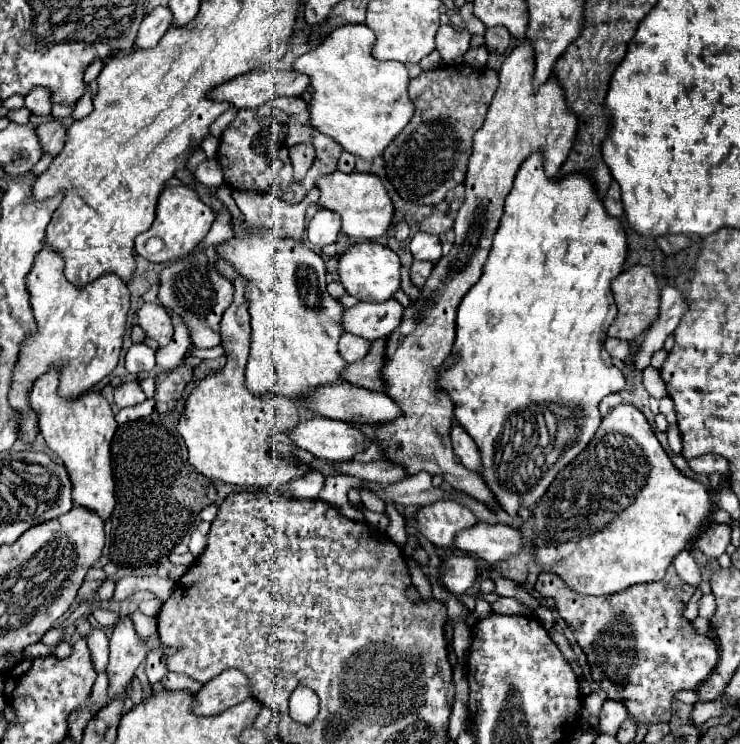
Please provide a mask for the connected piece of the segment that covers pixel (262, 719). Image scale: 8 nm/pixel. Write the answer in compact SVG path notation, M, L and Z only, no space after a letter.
M262 706L262 710L260 710L260 714L258 714L258 718L256 718L256 724L254 724L254 728L266 728L270 722L274 722L276 720L276 716L274 716L274 712L268 708L268 706Z

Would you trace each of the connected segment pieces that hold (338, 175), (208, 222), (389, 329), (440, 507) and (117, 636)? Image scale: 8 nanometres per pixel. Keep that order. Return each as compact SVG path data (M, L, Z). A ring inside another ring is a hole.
M332 172L316 182L320 188L320 204L342 216L342 232L356 240L378 240L388 234L394 218L394 204L378 174L372 172Z
M186 184L168 186L158 200L156 220L154 220L152 228L136 238L136 252L150 262L172 262L172 260L184 258L206 238L214 220L216 220L214 210L200 200L196 190L190 190L190 186L186 186ZM152 236L158 236L158 238L164 240L164 248L158 254L148 254L146 248L144 248L146 240L152 238Z
M398 300L390 302L358 302L346 310L342 318L344 330L366 340L388 338L402 324L404 306Z
M436 502L430 506L422 506L418 510L418 530L424 534L434 546L442 550L456 548L456 536L462 530L468 530L478 520L470 510L458 506L456 502Z
M120 614L110 636L110 662L106 668L110 678L110 700L114 696L124 696L124 690L140 662L154 649L161 651L166 658L176 652L172 647L163 649L158 632L142 640L134 628L132 616Z

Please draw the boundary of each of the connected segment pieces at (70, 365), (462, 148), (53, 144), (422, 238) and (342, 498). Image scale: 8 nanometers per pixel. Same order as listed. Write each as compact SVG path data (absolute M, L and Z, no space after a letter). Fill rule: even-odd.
M50 244L36 254L34 266L26 276L30 306L38 322L34 336L22 344L22 354L12 376L10 406L22 414L20 436L32 442L38 430L36 414L28 404L28 392L36 378L52 366L60 366L60 394L74 398L94 388L118 364L120 348L124 342L124 324L130 308L130 292L126 282L116 274L102 274L86 286L74 286L64 276L64 258Z
M446 66L430 72L420 72L410 80L410 98L416 106L414 118L384 150L386 174L404 200L410 200L414 204L440 204L454 186L464 184L466 166L472 152L472 136L482 126L496 88L498 72L492 68L474 70L468 66Z
M58 120L44 122L38 126L38 136L42 138L44 152L50 152L52 156L56 156L66 144L66 126Z
M416 232L410 242L410 250L416 260L438 262L442 258L442 244L440 244L440 238L434 234Z
M329 475L325 477L324 488L319 499L329 502L332 506L338 506L338 510L342 510L342 514L348 514L348 518L362 520L362 514L356 512L354 508L350 508L348 498L346 498L346 494L352 486L362 486L362 484L364 484L364 480L354 478L354 476Z

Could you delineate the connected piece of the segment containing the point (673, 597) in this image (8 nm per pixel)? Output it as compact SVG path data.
M672 566L666 572L666 578L662 578L660 582L652 582L646 586L630 586L620 594L610 596L582 596L550 570L538 576L536 590L540 596L552 596L556 600L556 610L560 618L572 630L576 642L588 658L594 682L608 694L608 698L624 702L630 716L634 716L638 724L670 720L670 704L674 696L682 690L700 688L718 664L720 652L716 640L698 634L692 622L684 618L684 608L690 602L694 588L682 582Z

